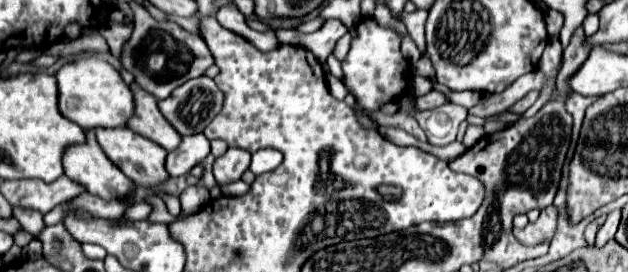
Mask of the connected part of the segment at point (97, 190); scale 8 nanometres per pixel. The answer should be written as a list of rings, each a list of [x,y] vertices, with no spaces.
[[[86,131],[86,135],[88,135],[88,143],[76,143],[76,145],[68,147],[68,151],[64,153],[64,175],[70,177],[72,181],[84,185],[88,189],[88,193],[98,195],[102,199],[132,197],[134,183],[104,155],[104,151],[96,143],[94,131]]]

